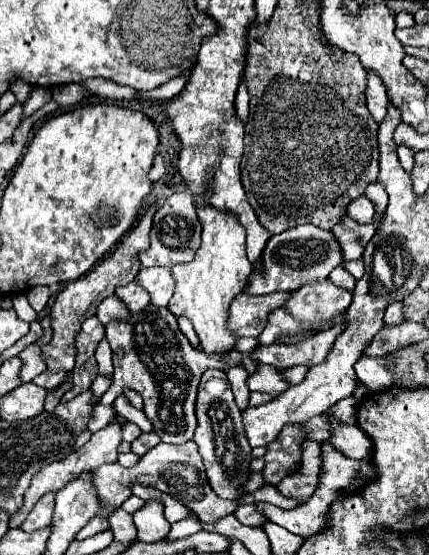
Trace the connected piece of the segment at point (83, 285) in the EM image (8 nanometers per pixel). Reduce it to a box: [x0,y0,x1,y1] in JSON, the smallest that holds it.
[42,205,158,373]

